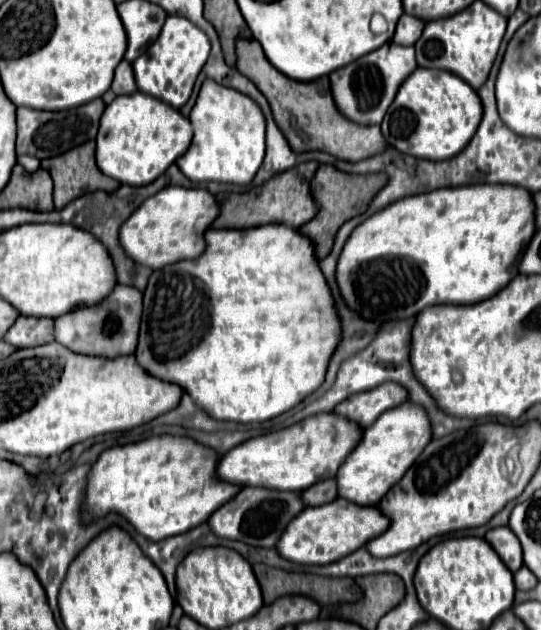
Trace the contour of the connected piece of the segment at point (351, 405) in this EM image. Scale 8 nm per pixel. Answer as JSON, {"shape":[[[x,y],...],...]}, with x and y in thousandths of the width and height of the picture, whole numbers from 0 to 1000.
{"shape":[[[710,608],[710,611],[699,611],[695,617],[643,630],[643,637],[632,637],[628,643],[621,643],[614,656],[662,671],[665,681],[677,681],[710,652],[732,643],[743,643],[750,633],[754,633],[754,624],[747,621],[747,614],[732,608]]]}

